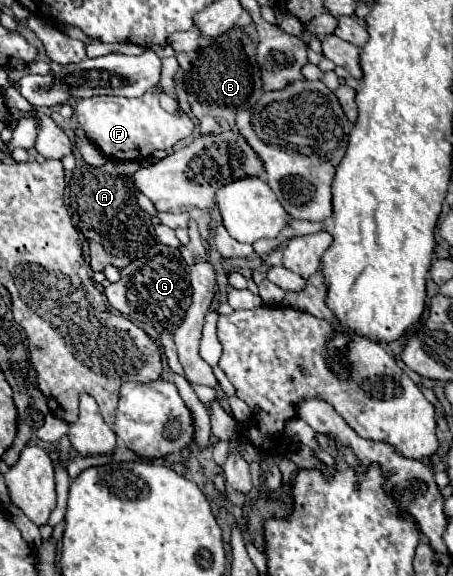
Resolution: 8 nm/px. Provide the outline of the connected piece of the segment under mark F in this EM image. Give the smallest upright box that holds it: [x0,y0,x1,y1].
[76,93,194,159]

